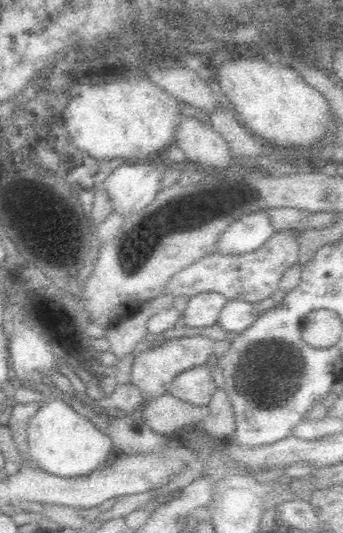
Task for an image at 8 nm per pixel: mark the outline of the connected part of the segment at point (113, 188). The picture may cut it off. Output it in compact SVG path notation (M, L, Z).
M122 165L108 175L104 185L114 203L114 209L120 215L134 215L136 211L152 203L152 199L160 191L160 177L162 167L158 165Z

